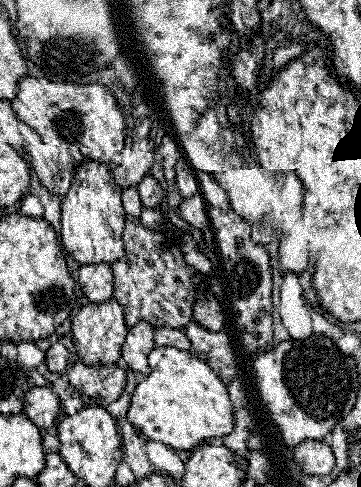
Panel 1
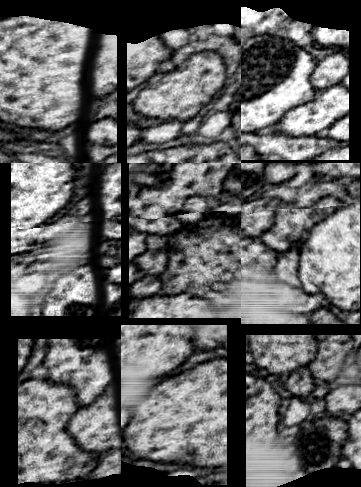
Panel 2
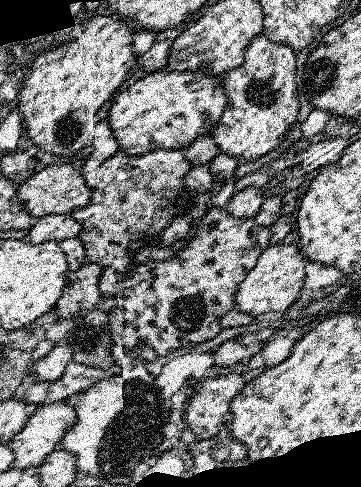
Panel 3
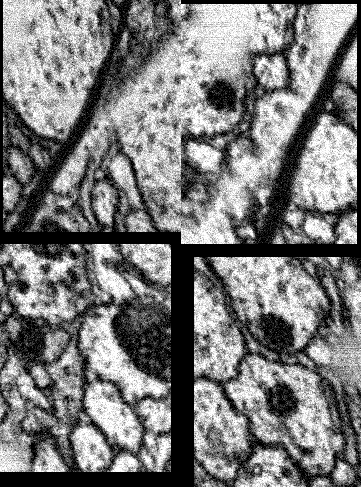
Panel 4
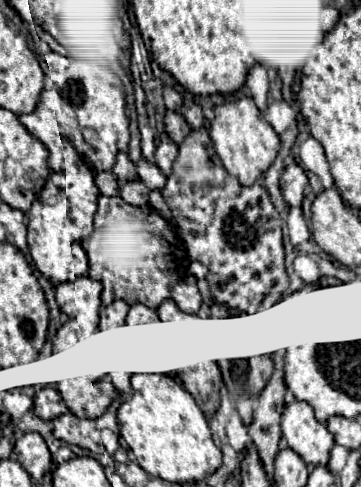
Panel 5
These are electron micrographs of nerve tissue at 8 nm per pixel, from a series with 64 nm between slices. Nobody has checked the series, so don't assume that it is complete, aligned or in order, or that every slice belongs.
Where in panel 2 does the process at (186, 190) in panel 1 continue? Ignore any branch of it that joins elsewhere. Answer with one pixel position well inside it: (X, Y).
(116, 230)

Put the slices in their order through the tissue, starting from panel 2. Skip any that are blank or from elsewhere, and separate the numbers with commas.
2, 5, 4, 3, 1

